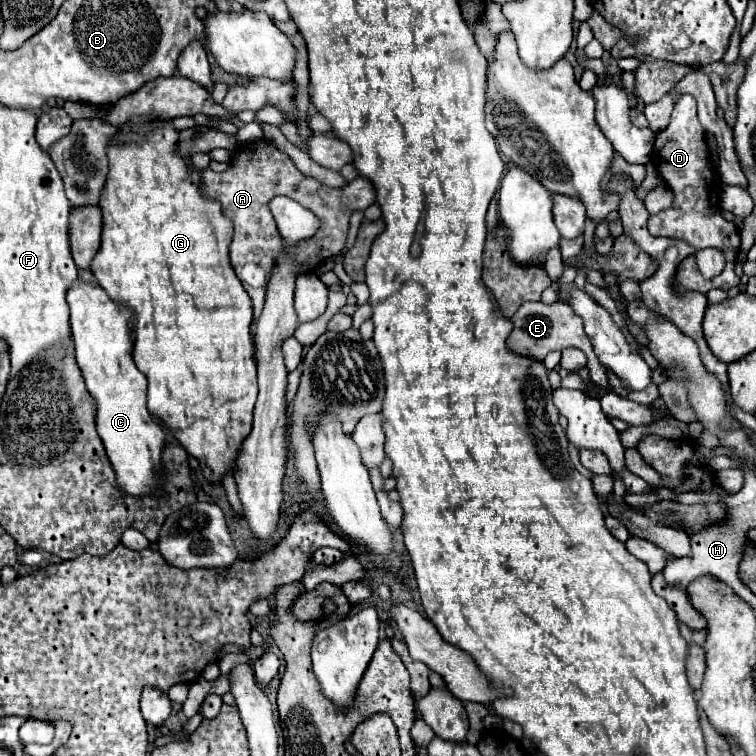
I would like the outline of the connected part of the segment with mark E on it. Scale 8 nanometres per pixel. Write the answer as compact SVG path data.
M526 302L518 308L516 316L512 318L512 332L508 336L506 346L510 348L510 352L520 354L520 356L530 356L538 362L544 360L544 356L552 350L564 350L564 348L578 348L586 354L588 358L588 370L590 370L590 380L598 386L608 388L608 378L606 378L606 370L598 364L596 356L594 356L594 348L584 332L582 326L582 318L574 312L574 308L570 308L568 304L562 302L554 302L554 304L544 304L544 302Z

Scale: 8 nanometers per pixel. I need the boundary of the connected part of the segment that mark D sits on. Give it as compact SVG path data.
M682 96L678 100L678 106L674 106L672 110L670 124L656 134L652 158L652 164L674 192L674 202L668 210L650 216L647 226L650 234L655 237L684 240L692 244L696 250L704 250L710 246L722 250L726 256L726 268L718 276L718 288L730 290L740 282L740 278L734 274L734 262L740 248L740 234L736 224L724 220L722 216L718 202L720 186L716 186L716 170L710 164L710 154L704 136L706 132L698 122L696 102L690 102L690 96Z

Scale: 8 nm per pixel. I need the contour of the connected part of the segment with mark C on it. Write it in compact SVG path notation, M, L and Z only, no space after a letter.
M76 280L66 300L70 304L76 360L88 392L98 402L96 430L118 476L118 486L128 494L146 494L154 488L166 438L162 426L146 407L147 378L132 360L134 312L130 312L130 308L118 308L98 282Z

